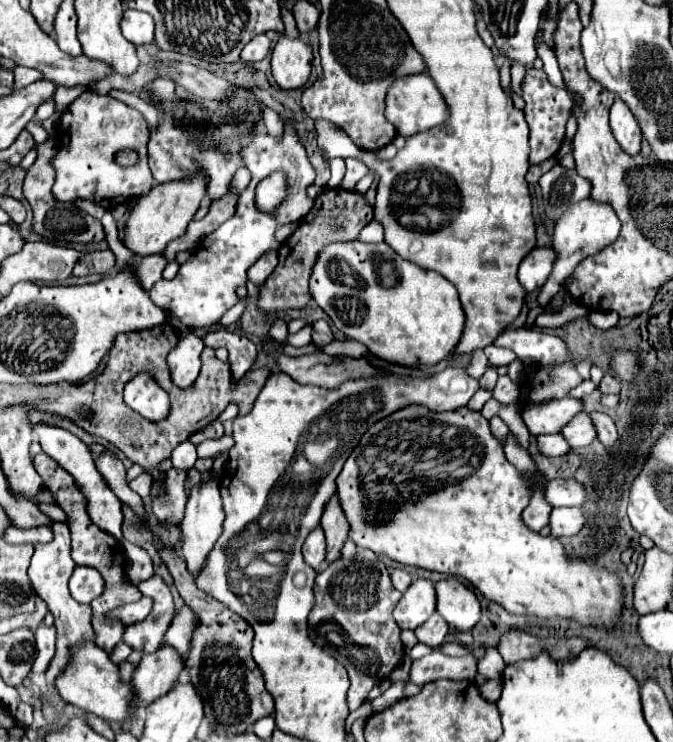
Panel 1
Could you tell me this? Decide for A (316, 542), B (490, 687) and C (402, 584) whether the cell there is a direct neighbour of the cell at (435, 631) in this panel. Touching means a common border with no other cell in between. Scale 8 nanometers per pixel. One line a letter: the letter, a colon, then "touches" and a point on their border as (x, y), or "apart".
A: apart
B: apart
C: apart

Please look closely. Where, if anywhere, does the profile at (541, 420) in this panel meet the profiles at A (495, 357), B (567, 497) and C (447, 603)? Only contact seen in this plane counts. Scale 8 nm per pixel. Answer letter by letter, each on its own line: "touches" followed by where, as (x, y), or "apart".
A: apart
B: apart
C: apart

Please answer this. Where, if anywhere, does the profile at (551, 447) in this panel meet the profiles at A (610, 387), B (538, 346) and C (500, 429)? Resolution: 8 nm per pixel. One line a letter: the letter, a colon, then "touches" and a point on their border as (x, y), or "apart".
A: apart
B: apart
C: apart

